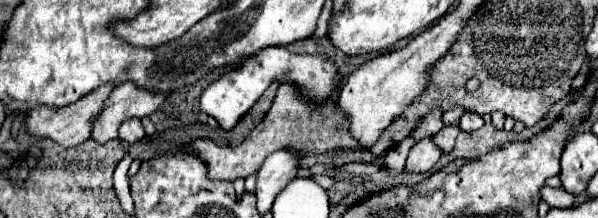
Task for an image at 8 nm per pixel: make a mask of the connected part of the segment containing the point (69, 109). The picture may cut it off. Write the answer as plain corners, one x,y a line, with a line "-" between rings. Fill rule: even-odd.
105,83
105,85
97,87
93,93
87,93
77,103
71,103
67,107
45,107
45,105
33,107
27,115
27,121
25,121
27,129
33,135
41,135
41,137
49,137
49,139
57,141
63,147
75,147
75,145
83,143
85,139
89,139
91,129
93,129
93,121
99,115
105,99
113,93
113,89
115,89
113,83

